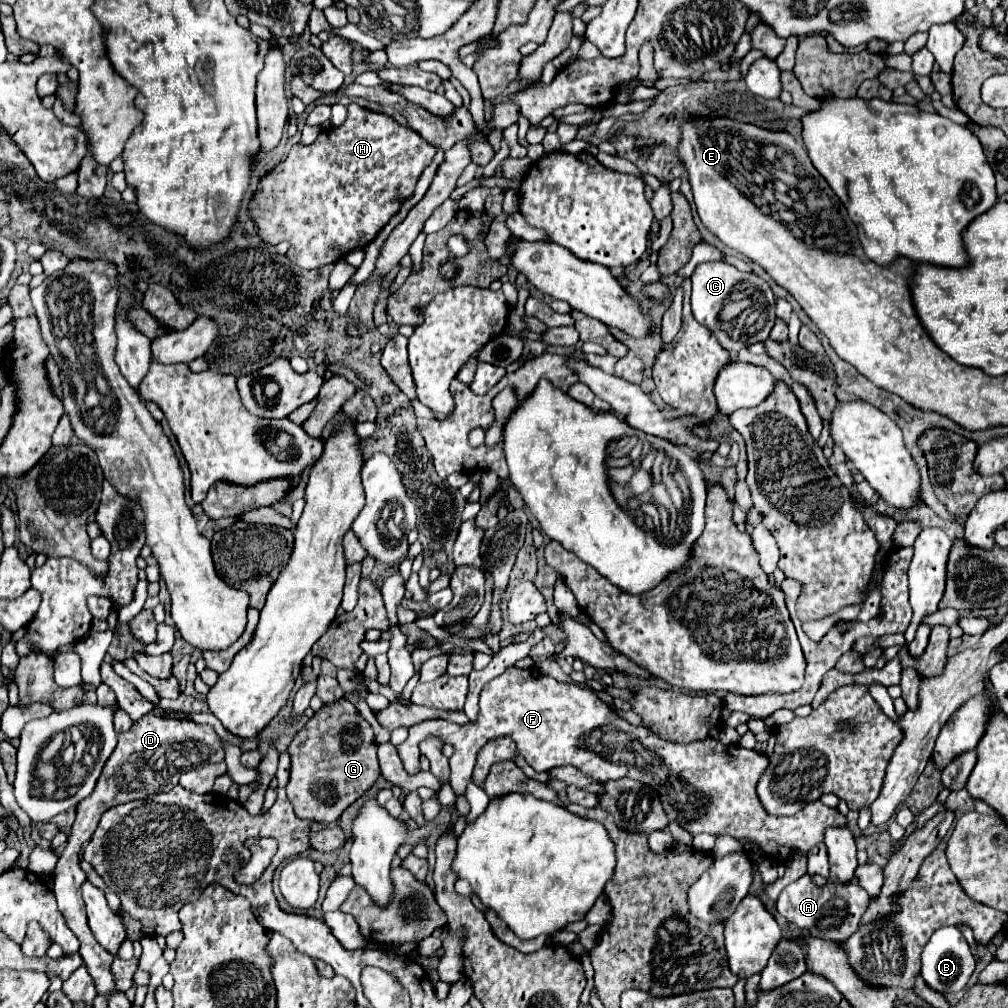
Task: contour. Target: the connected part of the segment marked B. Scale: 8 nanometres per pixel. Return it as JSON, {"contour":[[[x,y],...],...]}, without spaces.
{"contour":[[[951,926],[937,930],[929,938],[929,942],[923,948],[921,962],[923,962],[923,966],[921,966],[923,980],[927,982],[929,988],[933,988],[935,992],[941,992],[941,994],[963,990],[967,986],[971,974],[975,972],[975,964],[977,964],[971,950],[969,950],[967,940],[963,938],[963,934],[957,928],[951,928]]]}

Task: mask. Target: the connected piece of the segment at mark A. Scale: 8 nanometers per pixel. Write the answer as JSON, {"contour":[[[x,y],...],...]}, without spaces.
{"contour":[[[805,874],[803,878],[791,882],[781,896],[777,898],[777,912],[791,924],[801,930],[807,930],[811,936],[821,940],[843,942],[859,928],[859,920],[869,906],[869,894],[859,888],[857,884],[835,884],[835,892],[831,894],[831,884],[819,888],[811,882],[811,876]]]}

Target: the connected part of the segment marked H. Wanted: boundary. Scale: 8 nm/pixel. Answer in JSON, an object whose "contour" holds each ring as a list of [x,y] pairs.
{"contour":[[[357,104],[349,106],[349,118],[339,128],[327,128],[311,144],[295,144],[285,162],[281,162],[269,176],[261,180],[261,192],[249,204],[259,236],[267,244],[287,240],[291,250],[287,256],[301,268],[319,268],[333,264],[355,248],[365,248],[385,228],[385,224],[399,212],[403,198],[411,196],[415,184],[433,160],[437,148],[431,146],[415,130],[397,124],[391,116],[365,110]]]}

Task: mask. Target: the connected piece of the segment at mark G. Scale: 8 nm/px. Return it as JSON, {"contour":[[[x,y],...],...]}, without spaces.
{"contour":[[[347,698],[321,706],[321,710],[297,732],[287,752],[291,756],[287,796],[295,814],[303,820],[321,824],[335,822],[341,812],[363,796],[381,776],[373,728]]]}

